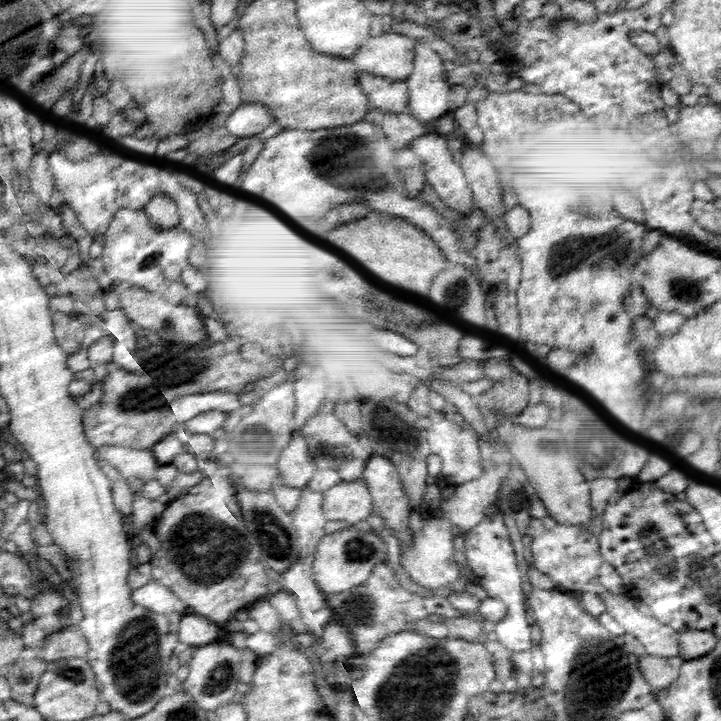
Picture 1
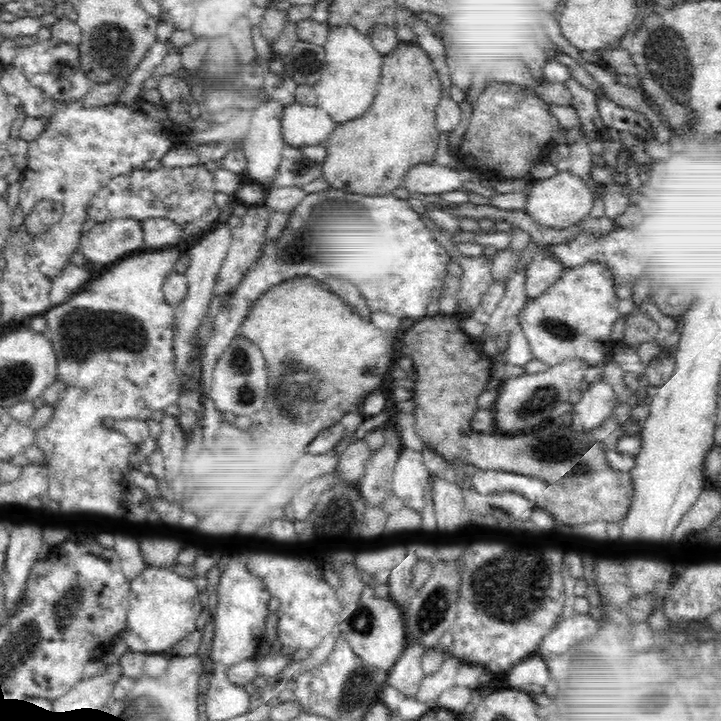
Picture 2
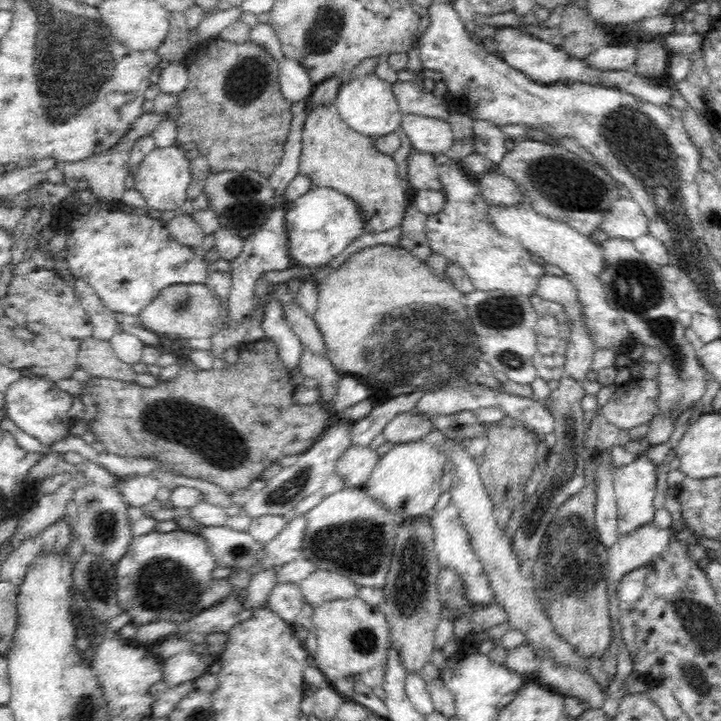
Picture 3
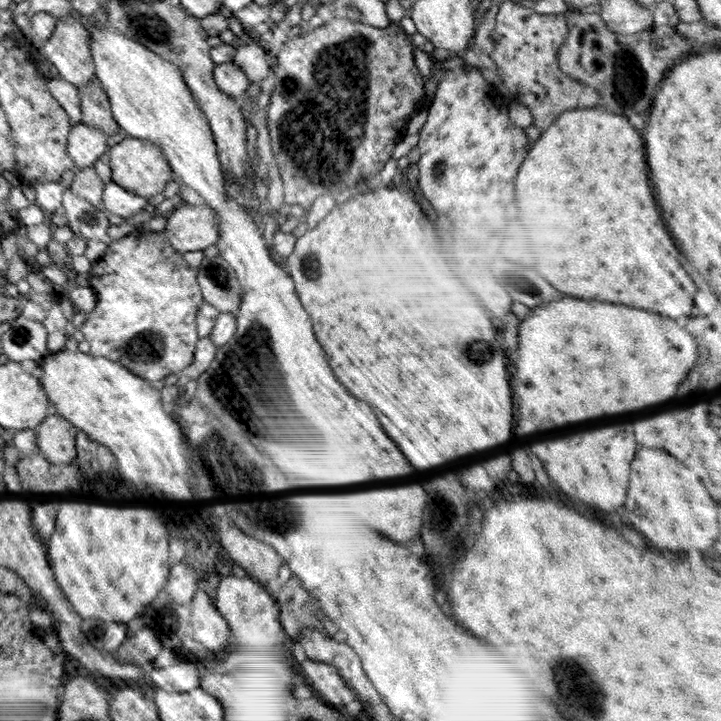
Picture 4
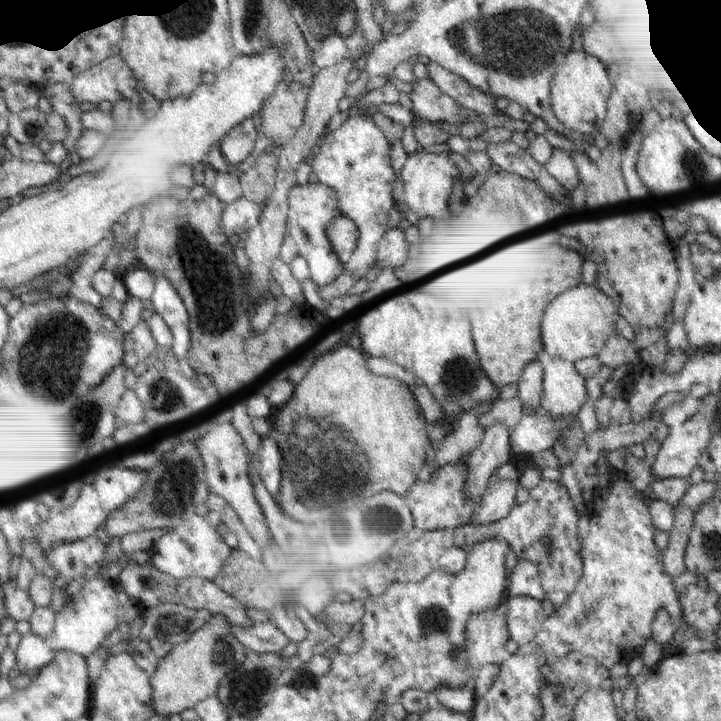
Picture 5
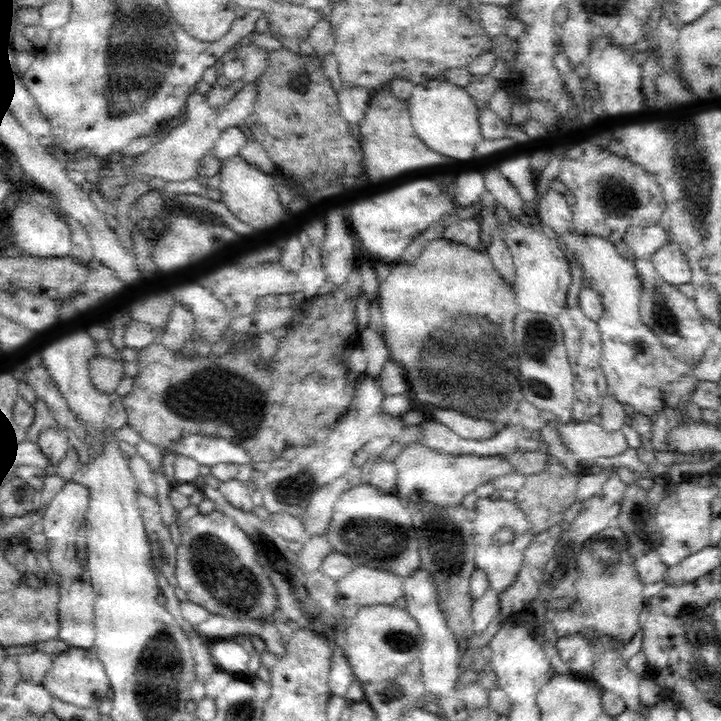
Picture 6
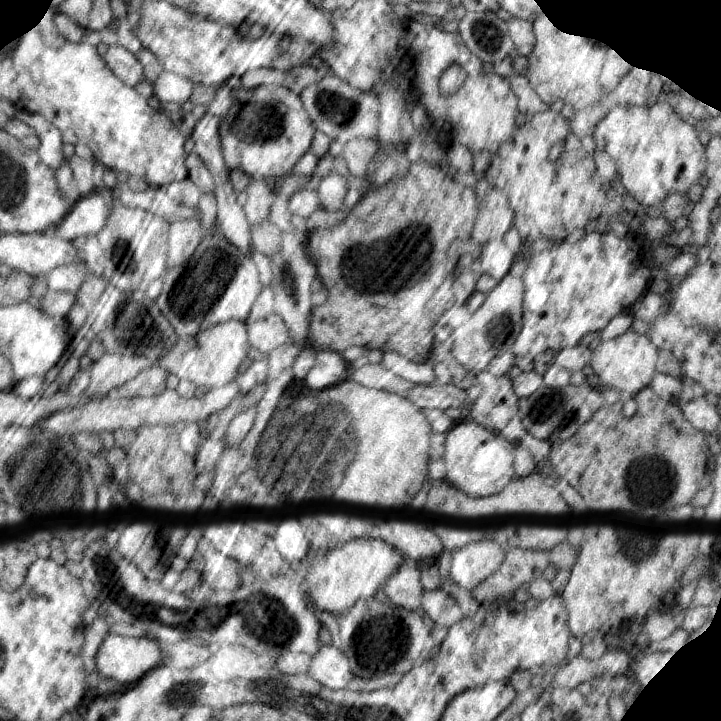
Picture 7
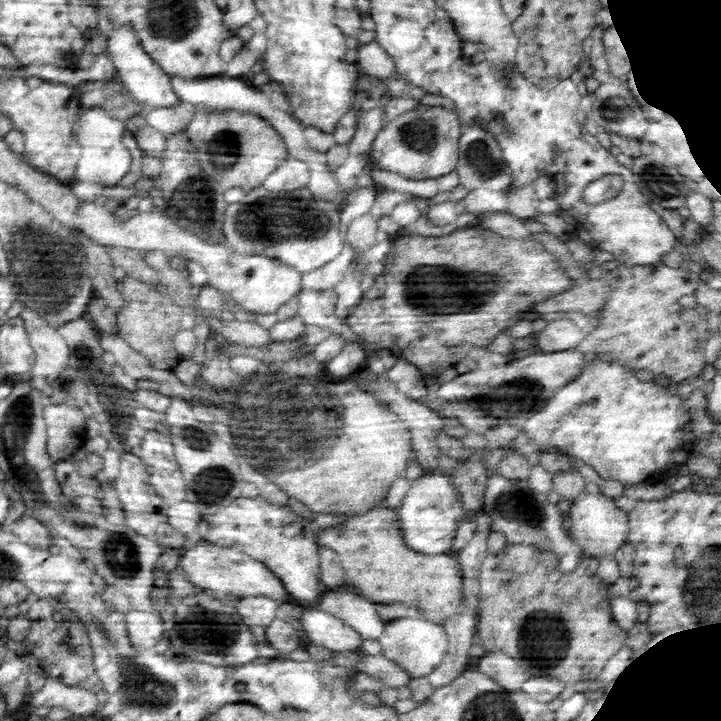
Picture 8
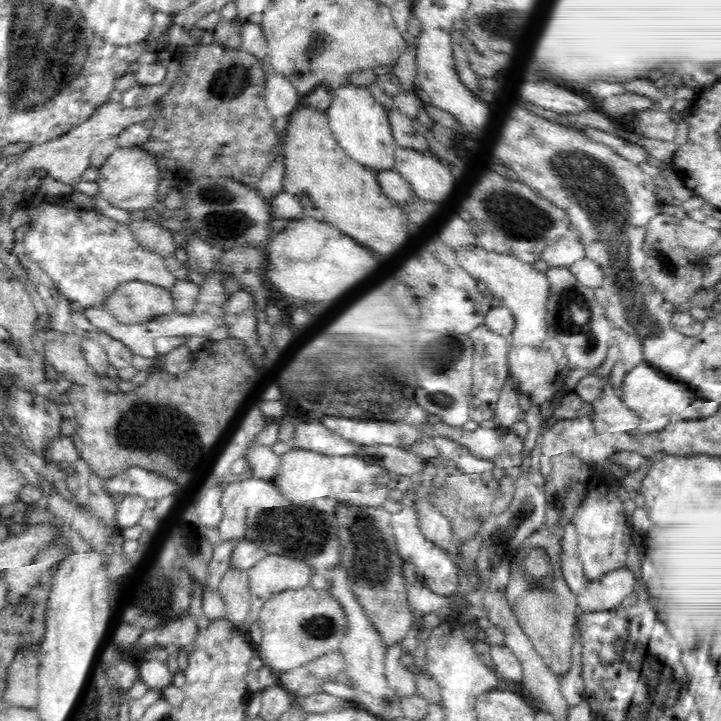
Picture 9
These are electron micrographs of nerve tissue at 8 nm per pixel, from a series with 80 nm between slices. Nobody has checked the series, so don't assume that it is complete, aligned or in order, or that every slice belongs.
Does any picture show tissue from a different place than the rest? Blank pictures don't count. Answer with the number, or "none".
4

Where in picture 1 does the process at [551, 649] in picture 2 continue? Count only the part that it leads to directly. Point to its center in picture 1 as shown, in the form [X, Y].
[153, 594]

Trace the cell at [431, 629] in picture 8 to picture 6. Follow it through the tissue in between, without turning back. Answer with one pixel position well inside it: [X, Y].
[444, 118]

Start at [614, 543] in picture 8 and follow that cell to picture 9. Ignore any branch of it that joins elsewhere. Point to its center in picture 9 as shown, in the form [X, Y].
[128, 177]

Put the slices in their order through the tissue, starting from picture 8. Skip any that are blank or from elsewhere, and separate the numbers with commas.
8, 7, 3, 9, 6, 5, 1, 2

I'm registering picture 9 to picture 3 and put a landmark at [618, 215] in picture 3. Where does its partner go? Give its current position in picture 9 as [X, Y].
[560, 242]

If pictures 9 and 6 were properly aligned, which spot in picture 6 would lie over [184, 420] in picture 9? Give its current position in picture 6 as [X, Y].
[255, 388]

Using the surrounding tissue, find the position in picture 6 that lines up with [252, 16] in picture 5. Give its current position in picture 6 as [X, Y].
[11, 296]

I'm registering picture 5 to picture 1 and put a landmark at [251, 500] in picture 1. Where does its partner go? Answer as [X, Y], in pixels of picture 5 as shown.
[95, 409]

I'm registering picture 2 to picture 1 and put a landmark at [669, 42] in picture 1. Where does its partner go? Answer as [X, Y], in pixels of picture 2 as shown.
[17, 123]

